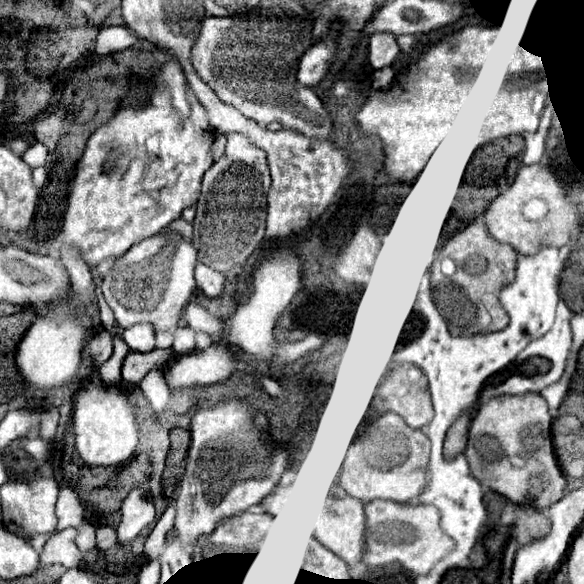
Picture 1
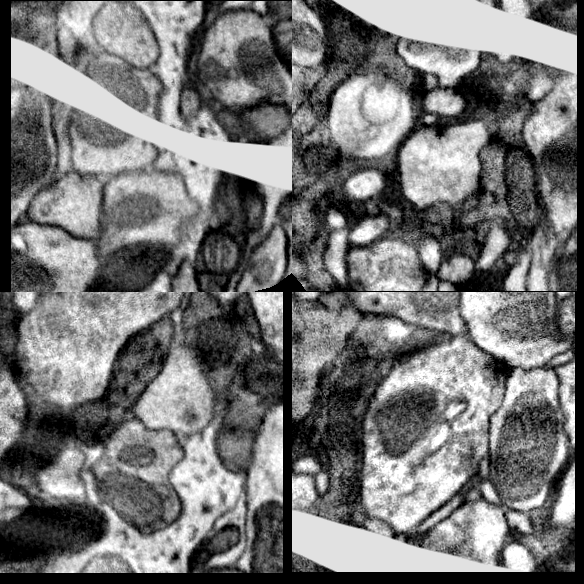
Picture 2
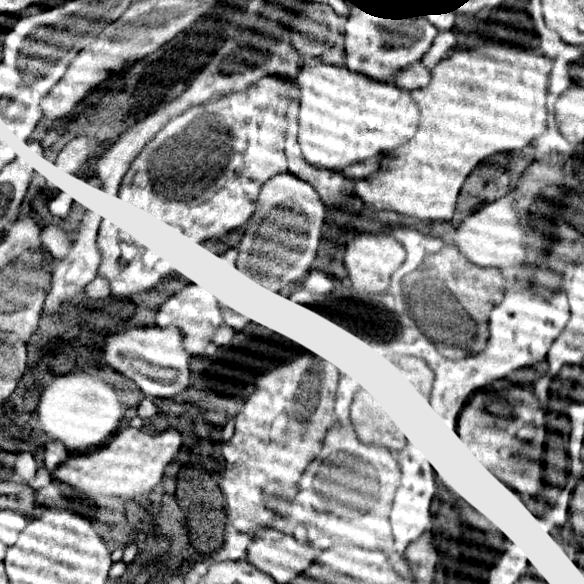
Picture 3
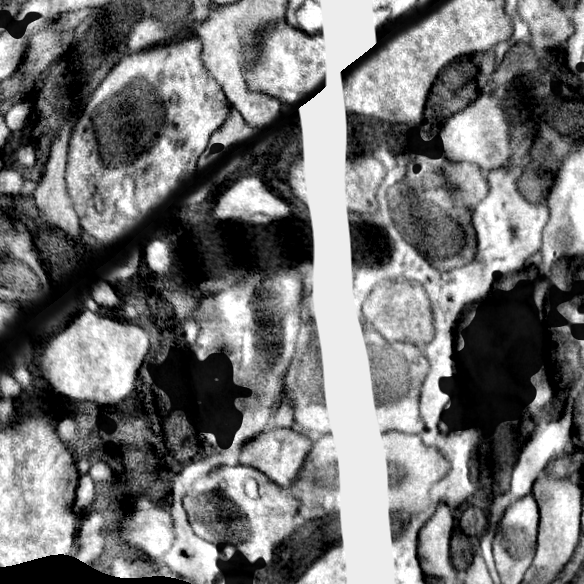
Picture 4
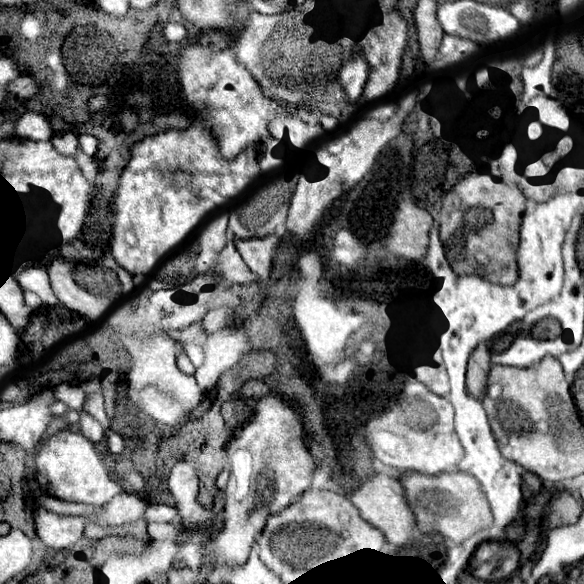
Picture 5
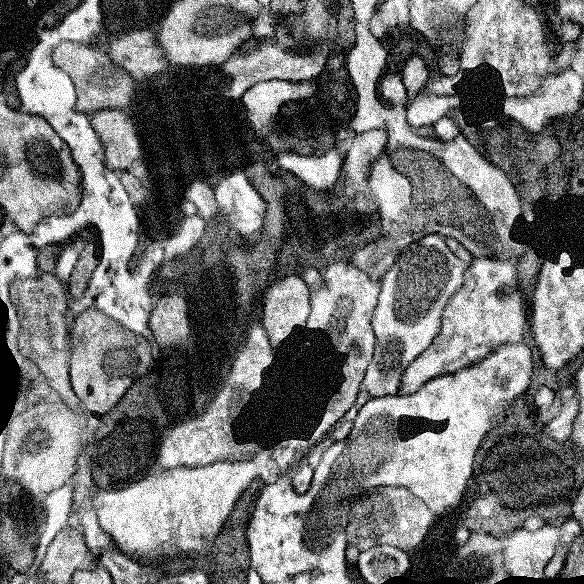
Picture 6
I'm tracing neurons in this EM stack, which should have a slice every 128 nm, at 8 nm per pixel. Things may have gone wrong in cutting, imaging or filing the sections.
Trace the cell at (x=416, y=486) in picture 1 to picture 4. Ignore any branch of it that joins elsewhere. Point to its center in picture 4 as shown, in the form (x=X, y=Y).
(x=378, y=385)

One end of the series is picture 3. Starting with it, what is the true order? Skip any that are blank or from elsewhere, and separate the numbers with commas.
3, 4, 2, 1, 5, 6

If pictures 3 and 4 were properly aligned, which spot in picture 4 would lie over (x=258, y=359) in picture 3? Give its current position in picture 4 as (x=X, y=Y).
(x=203, y=245)

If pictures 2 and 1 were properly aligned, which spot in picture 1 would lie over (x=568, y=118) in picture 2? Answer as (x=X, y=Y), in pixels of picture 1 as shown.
(x=233, y=409)

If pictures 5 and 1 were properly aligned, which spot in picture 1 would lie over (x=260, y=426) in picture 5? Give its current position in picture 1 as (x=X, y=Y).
(x=213, y=450)

